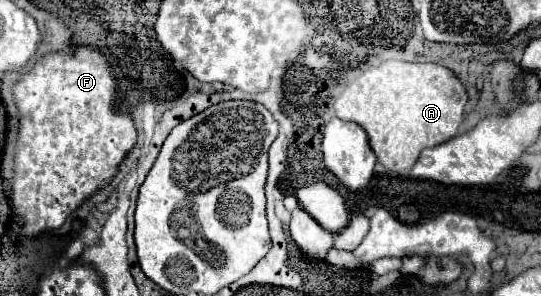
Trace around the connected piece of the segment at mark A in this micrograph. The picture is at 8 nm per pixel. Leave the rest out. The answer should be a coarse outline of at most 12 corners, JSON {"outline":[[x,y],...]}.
{"outline":[[439,64],[363,66],[335,102],[390,175],[457,136],[467,92]]}

